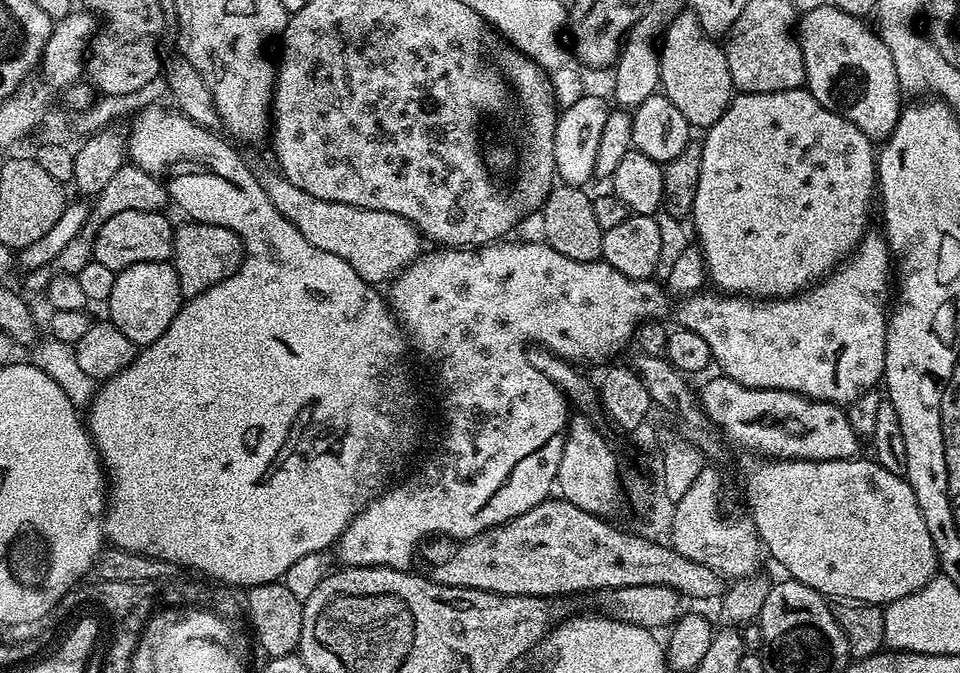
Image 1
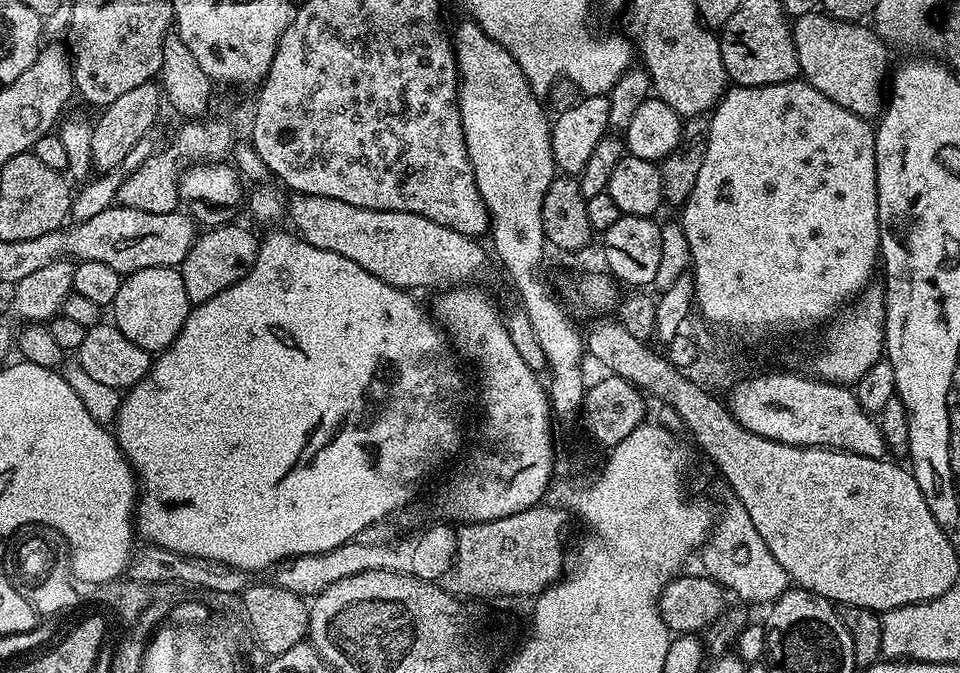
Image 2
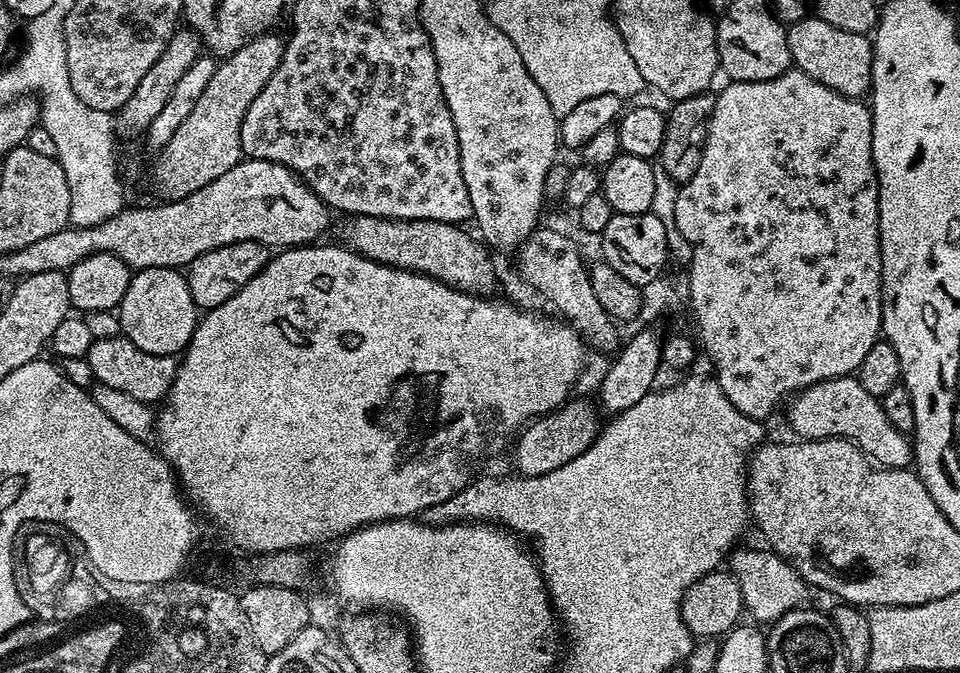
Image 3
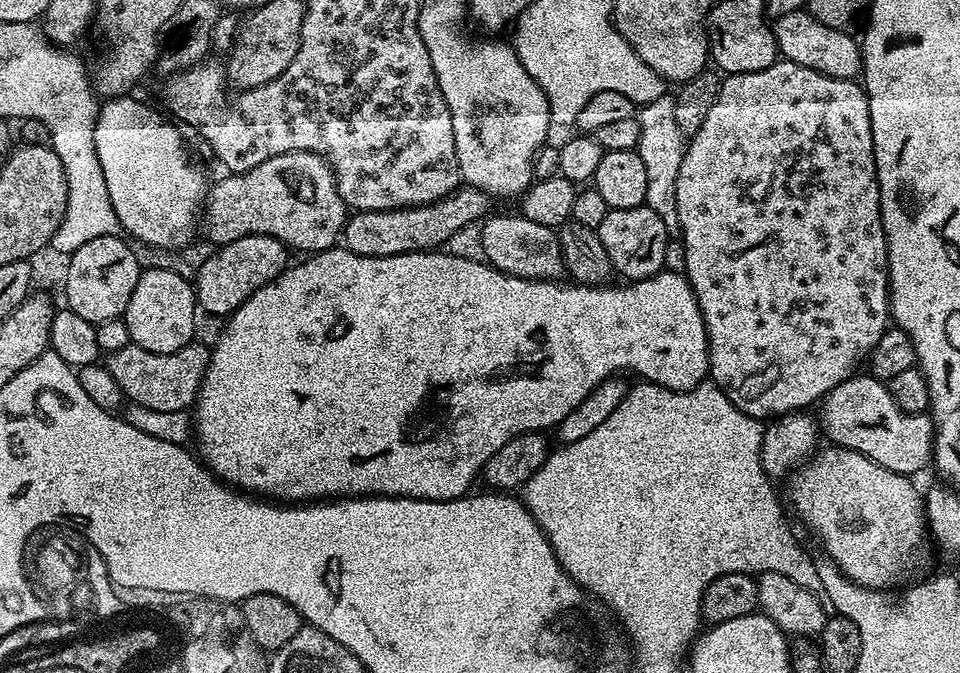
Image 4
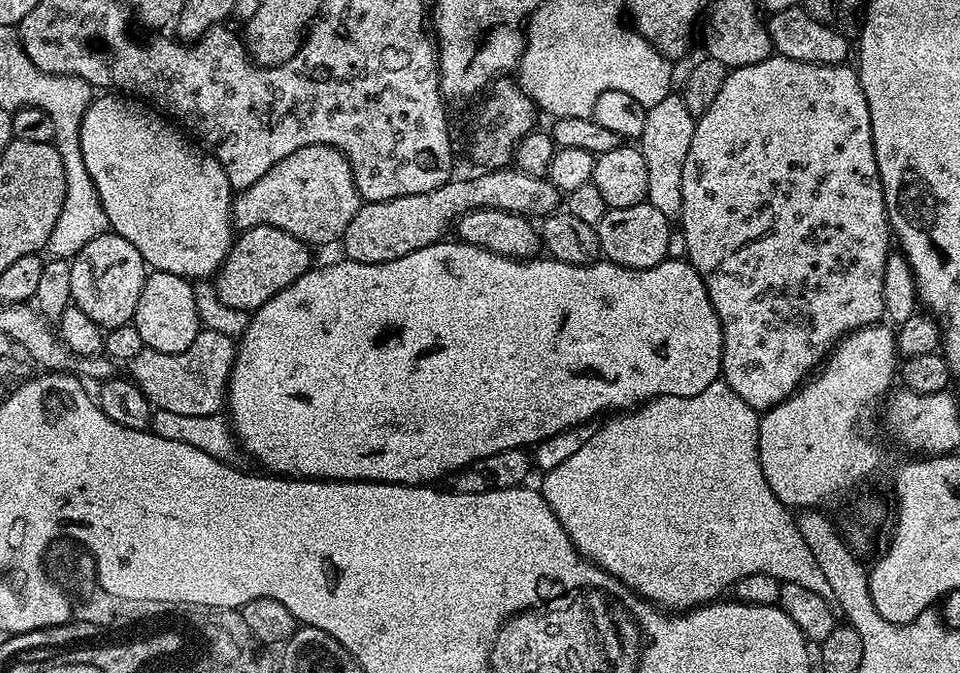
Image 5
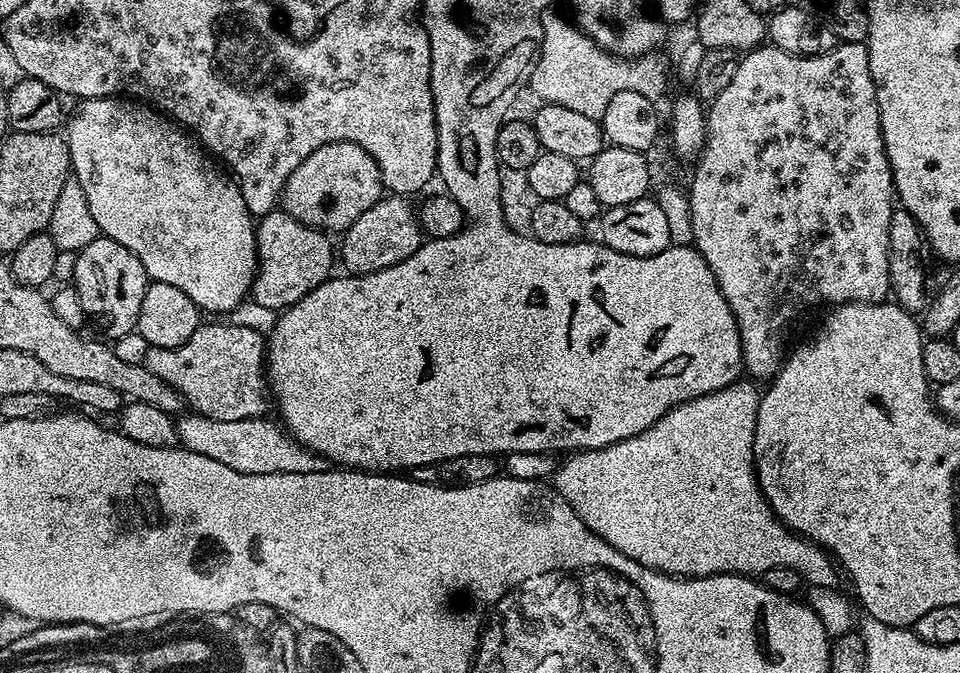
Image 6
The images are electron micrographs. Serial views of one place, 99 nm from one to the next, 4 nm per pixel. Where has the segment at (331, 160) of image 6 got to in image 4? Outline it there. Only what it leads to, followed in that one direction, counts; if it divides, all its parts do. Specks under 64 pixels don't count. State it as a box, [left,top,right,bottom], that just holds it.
[202,152,350,254]

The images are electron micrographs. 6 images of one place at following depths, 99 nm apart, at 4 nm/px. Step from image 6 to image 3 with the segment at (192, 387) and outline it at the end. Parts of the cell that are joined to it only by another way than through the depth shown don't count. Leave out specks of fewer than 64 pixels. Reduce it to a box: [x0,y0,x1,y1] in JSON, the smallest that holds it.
[86,334,178,405]

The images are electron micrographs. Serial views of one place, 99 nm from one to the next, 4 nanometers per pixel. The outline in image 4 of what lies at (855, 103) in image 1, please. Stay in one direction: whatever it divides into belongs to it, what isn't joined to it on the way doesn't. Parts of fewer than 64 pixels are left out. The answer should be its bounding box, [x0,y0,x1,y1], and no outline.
[771,10,862,80]

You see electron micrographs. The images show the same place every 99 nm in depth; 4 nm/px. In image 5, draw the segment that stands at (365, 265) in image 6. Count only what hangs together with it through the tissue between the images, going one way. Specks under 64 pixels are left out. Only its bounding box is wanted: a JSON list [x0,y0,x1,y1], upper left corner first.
[343,167,561,262]

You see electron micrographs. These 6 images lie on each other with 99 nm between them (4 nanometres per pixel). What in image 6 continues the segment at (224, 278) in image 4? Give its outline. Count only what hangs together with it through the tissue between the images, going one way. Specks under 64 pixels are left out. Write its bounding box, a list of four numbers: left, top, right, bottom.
[250,210,334,310]

